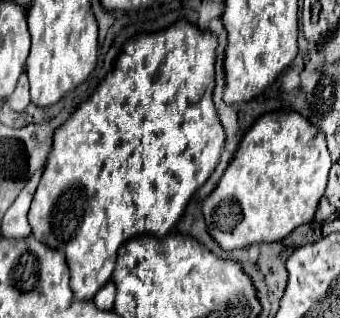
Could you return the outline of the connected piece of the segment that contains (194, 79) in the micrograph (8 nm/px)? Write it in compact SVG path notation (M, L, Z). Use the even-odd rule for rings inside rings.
M184 19L176 21L174 25L170 25L166 29L137 35L124 45L114 69L98 85L94 95L90 99L86 99L62 127L56 129L54 145L48 155L48 163L44 167L40 185L36 189L36 195L34 195L30 213L28 213L28 221L32 225L32 235L38 237L38 241L42 241L48 247L64 251L68 267L70 267L70 275L72 275L70 287L80 301L92 301L94 293L98 293L98 289L102 285L106 285L106 281L110 281L114 265L116 265L116 251L124 241L128 241L136 235L142 235L142 233L164 237L176 225L176 221L182 217L194 191L198 187L202 187L206 183L206 179L210 177L210 173L216 169L222 147L224 147L224 129L222 129L222 123L218 121L218 113L212 103L216 45L218 45L218 39L214 33L199 29L194 23L184 21Z

